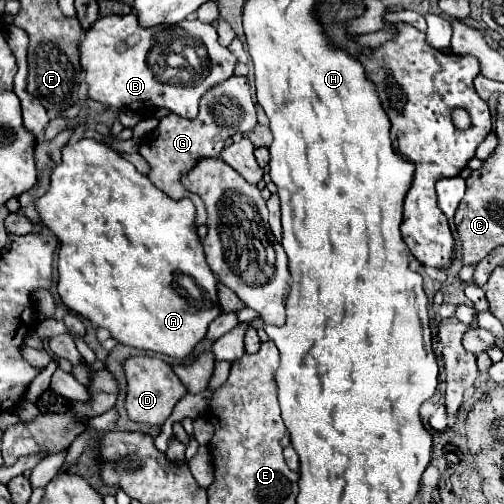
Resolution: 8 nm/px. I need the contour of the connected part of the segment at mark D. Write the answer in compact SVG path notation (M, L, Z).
M129 357L123 363L125 379L127 379L127 399L125 409L133 423L149 425L153 429L161 429L163 423L171 417L173 407L187 395L187 387L181 383L181 379L173 373L173 369L157 359L157 357Z

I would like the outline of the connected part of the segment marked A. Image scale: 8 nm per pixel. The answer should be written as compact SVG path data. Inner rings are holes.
M81 139L75 145L65 145L61 149L61 163L57 167L53 167L49 179L51 179L49 189L43 197L39 197L35 201L35 209L41 217L41 223L47 225L49 231L59 239L59 285L57 285L57 293L59 293L63 305L69 307L71 311L75 311L77 315L89 319L91 323L107 329L111 333L111 337L123 345L145 349L145 351L155 351L155 353L165 353L165 355L177 357L177 359L189 355L193 351L193 347L205 337L209 323L221 313L219 303L217 303L217 287L215 287L217 279L213 277L213 273L205 261L203 247L197 239L197 231L193 225L195 205L189 199L173 201L171 197L161 193L161 189L157 189L149 181L149 177L141 175L125 157L121 157L111 147L107 147L105 143L95 141L95 139Z

